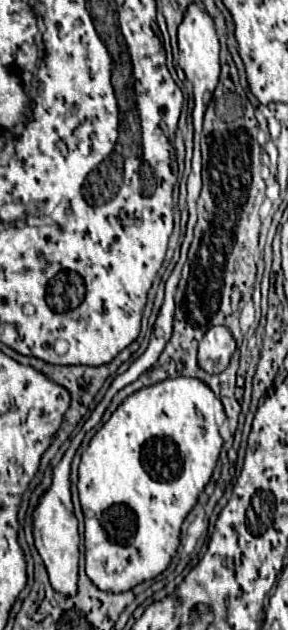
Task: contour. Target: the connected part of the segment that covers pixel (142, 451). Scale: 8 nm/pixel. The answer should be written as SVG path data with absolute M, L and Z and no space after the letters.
M175 377L175 379L161 381L157 385L151 385L147 389L135 391L131 397L127 397L127 401L123 401L119 405L119 409L111 415L111 419L95 433L89 447L83 451L81 465L79 465L79 499L81 499L83 515L85 515L85 571L87 571L87 577L101 591L107 591L107 593L129 591L131 587L135 587L143 581L155 579L159 573L163 573L169 567L171 557L175 555L175 551L179 547L181 525L183 525L185 517L189 515L189 511L195 507L201 491L209 483L209 479L213 475L213 469L217 465L219 451L221 451L221 445L223 445L223 439L219 435L219 427L221 427L223 421L225 421L223 405L213 395L213 391L207 385L203 385L203 381L195 381L195 377Z

